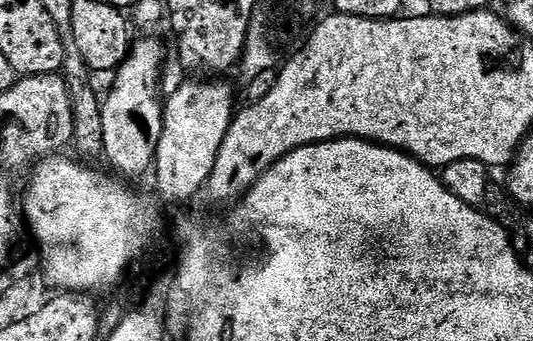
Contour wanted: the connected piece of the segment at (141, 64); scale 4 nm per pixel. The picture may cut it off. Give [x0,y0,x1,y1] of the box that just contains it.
[101,38,166,182]

